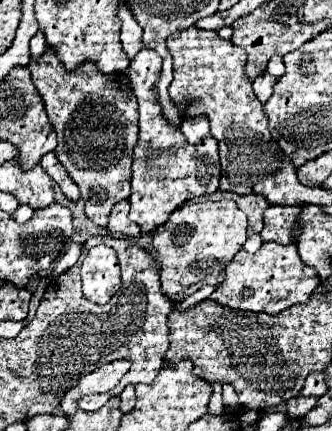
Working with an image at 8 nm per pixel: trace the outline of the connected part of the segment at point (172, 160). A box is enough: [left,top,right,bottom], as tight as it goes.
[127,48,221,234]

